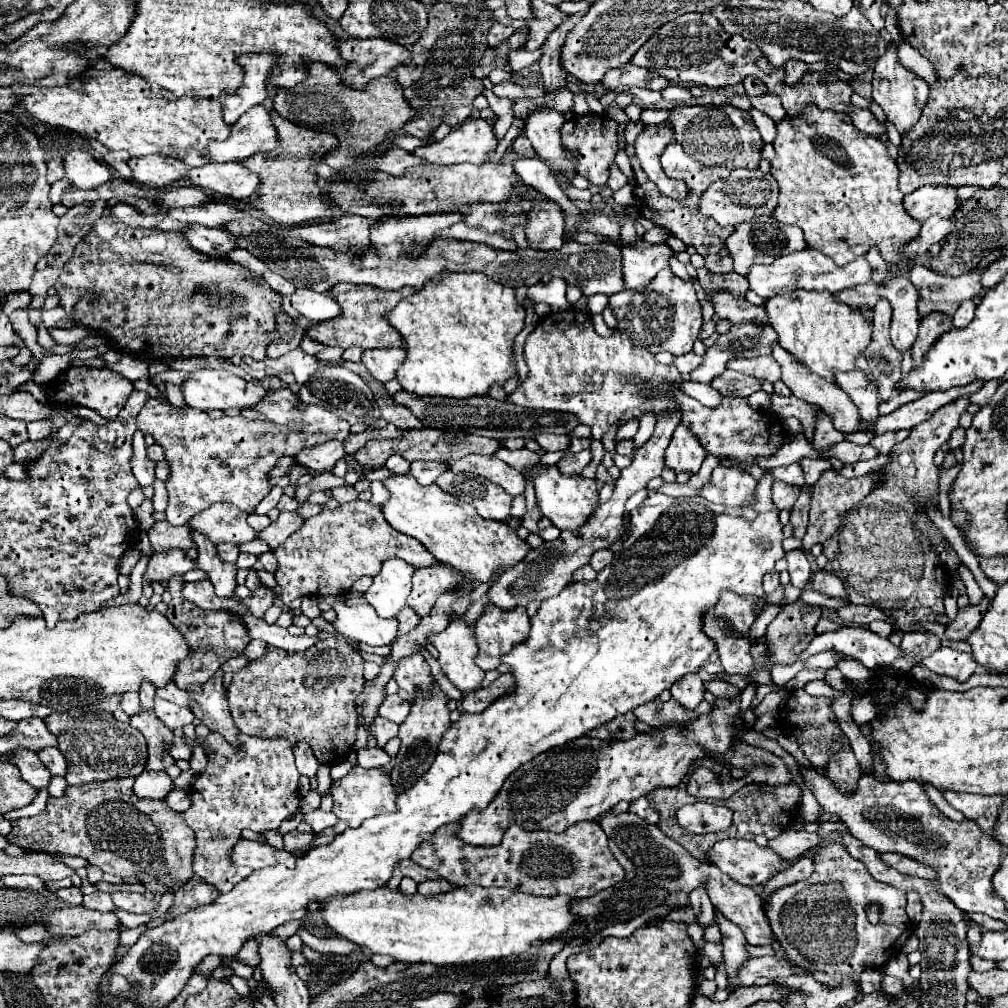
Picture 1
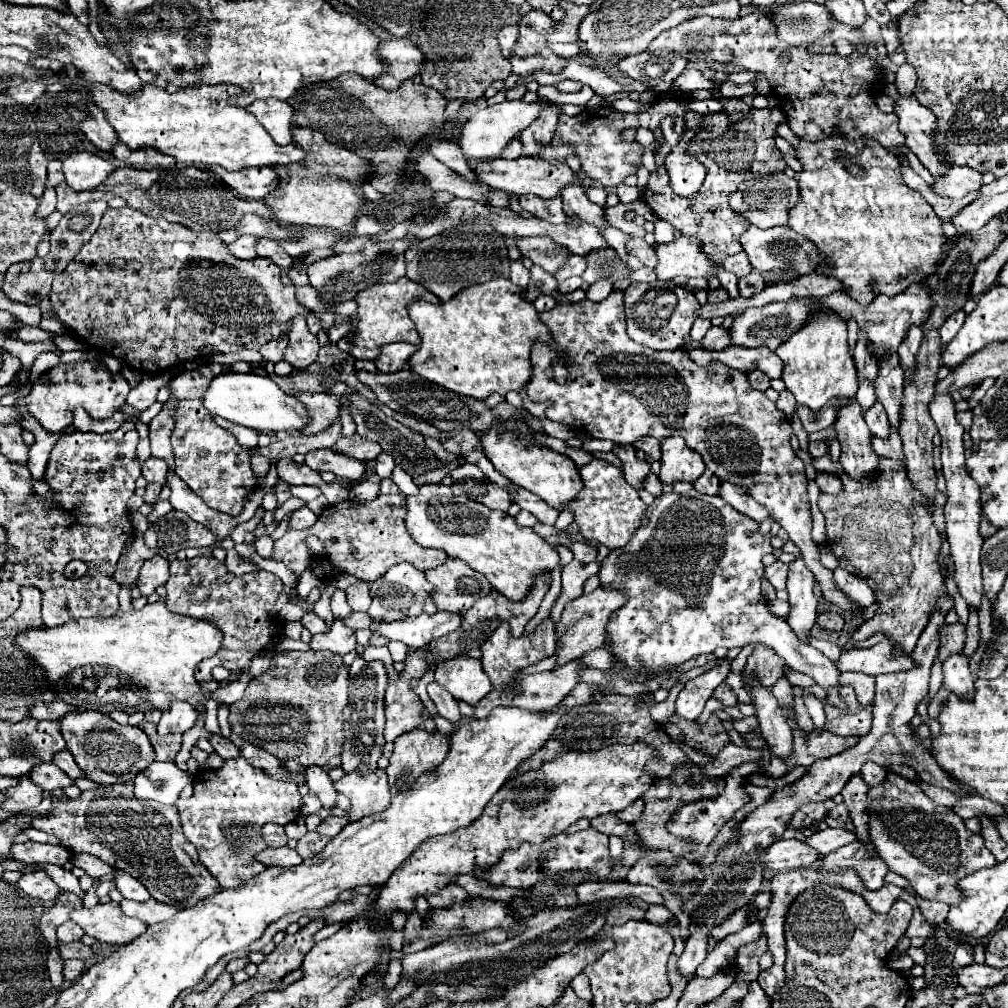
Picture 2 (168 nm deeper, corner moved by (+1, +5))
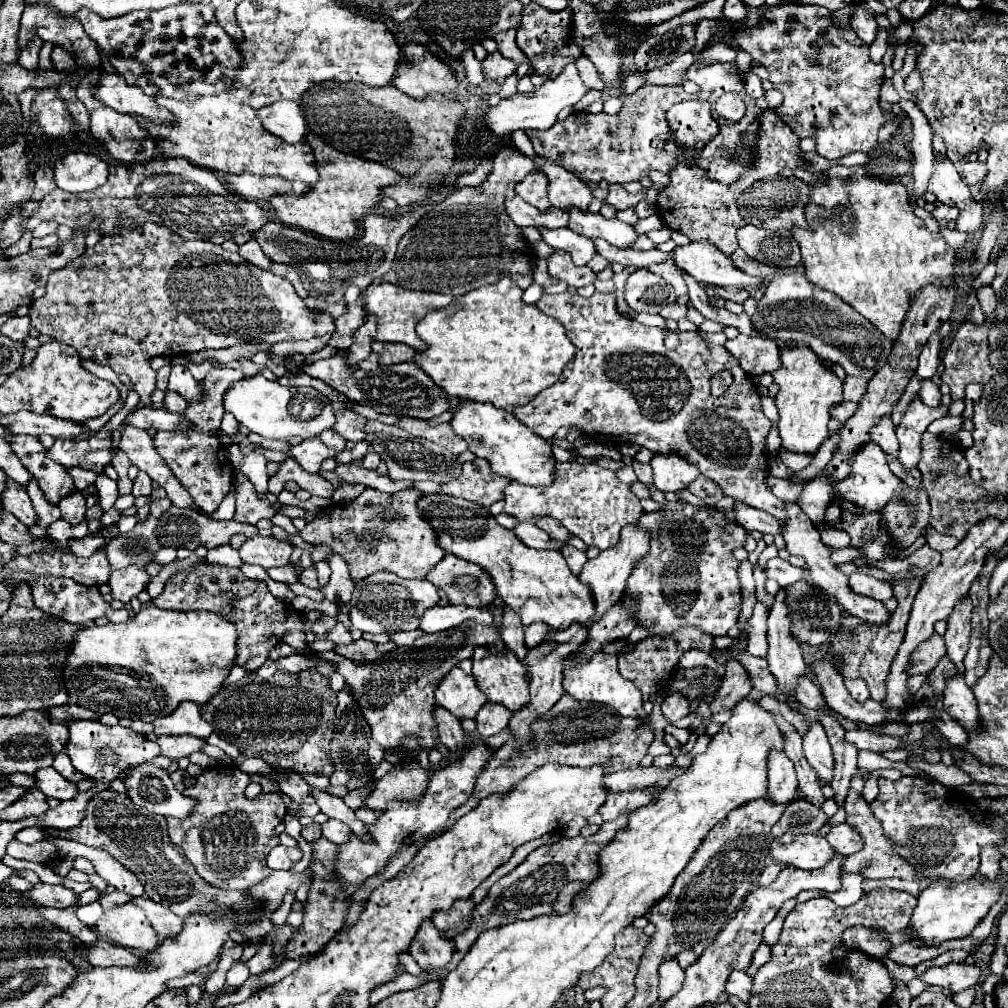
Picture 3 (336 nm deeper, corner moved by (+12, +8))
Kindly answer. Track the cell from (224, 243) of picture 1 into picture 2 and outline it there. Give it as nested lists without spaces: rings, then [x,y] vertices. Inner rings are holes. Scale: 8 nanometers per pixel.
[[[243,235],[235,243],[229,243],[227,247],[229,247],[229,253],[235,257],[257,257],[253,235]]]

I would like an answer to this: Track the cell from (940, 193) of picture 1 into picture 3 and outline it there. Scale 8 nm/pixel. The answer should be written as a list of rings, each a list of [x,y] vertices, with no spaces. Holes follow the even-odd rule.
[[[966,162],[966,176],[964,176],[964,182],[968,186],[972,184],[978,184],[980,180],[986,178],[986,164],[982,162]]]

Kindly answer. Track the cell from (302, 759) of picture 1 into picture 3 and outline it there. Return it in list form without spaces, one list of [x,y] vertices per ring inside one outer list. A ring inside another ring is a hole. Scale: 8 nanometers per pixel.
[[[312,790],[312,796],[314,796],[316,804],[320,806],[322,814],[326,814],[328,818],[338,818],[344,824],[348,824],[352,828],[352,832],[358,834],[358,838],[368,838],[370,836],[366,824],[356,818],[356,812],[352,808],[348,808],[342,798],[332,796],[328,792],[318,792],[318,790]]]

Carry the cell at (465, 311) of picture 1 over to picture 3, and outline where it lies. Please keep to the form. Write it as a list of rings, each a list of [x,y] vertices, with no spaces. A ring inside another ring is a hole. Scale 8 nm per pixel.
[[[502,274],[502,278],[494,284],[464,294],[456,304],[428,312],[416,326],[416,332],[428,344],[426,352],[416,354],[416,364],[448,396],[490,402],[498,408],[516,408],[528,404],[540,390],[552,386],[560,378],[564,366],[576,354],[576,346],[566,336],[564,326],[540,312],[534,304],[526,304],[522,300],[522,288],[518,288],[516,282],[506,274]]]

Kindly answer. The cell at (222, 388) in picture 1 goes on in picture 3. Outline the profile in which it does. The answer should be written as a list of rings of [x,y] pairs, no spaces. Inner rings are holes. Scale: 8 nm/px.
[[[252,376],[234,382],[224,394],[224,408],[236,416],[236,420],[262,438],[288,440],[294,436],[316,438],[324,430],[330,430],[336,422],[330,400],[314,388],[294,388],[270,382],[264,376]]]

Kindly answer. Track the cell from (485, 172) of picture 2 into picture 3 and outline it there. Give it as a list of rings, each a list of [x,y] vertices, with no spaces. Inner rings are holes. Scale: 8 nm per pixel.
[[[546,162],[544,168],[540,168],[548,178],[548,194],[550,194],[550,204],[560,208],[560,210],[568,210],[570,206],[588,212],[590,202],[594,200],[592,190],[570,170],[564,170],[562,166],[554,164],[554,162]]]

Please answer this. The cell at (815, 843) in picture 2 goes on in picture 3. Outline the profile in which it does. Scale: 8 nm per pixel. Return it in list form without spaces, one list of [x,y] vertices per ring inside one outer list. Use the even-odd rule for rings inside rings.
[[[846,822],[844,824],[836,824],[830,834],[826,836],[826,840],[830,842],[830,846],[844,854],[844,856],[850,856],[850,854],[856,854],[862,850],[864,842],[862,842],[862,836],[858,836],[856,830],[852,830]]]

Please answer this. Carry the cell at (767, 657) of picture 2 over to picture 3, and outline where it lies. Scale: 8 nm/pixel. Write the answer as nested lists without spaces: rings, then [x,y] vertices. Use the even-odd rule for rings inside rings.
[[[730,660],[726,664],[722,684],[720,684],[714,700],[710,702],[712,722],[724,724],[730,718],[734,704],[738,700],[742,700],[742,696],[748,696],[750,690],[752,690],[752,684],[750,684],[748,672],[736,660]]]

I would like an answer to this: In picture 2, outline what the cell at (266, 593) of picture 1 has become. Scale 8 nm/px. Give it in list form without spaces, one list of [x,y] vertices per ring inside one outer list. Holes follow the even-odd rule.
[[[215,557],[173,559],[169,571],[171,571],[171,577],[165,583],[165,589],[167,589],[165,603],[169,611],[195,617],[195,619],[205,619],[209,623],[215,623],[213,617],[221,617],[223,613],[222,618],[215,619],[217,621],[215,625],[223,633],[225,661],[221,661],[220,653],[217,652],[214,656],[200,662],[195,670],[197,683],[207,693],[213,693],[219,687],[219,683],[213,679],[211,669],[223,666],[229,671],[241,673],[243,669],[249,667],[249,661],[271,643],[273,633],[275,633],[275,629],[271,629],[271,619],[275,615],[273,605],[275,605],[277,595],[281,593],[283,583],[273,573],[265,573],[265,571],[253,571],[243,577],[235,577]]]

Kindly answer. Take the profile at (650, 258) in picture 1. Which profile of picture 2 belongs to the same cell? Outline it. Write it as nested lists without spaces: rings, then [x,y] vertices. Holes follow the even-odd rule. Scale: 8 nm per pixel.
[[[683,235],[671,243],[655,243],[651,249],[657,257],[655,275],[659,281],[713,275],[711,261],[701,253],[701,241],[697,237]]]

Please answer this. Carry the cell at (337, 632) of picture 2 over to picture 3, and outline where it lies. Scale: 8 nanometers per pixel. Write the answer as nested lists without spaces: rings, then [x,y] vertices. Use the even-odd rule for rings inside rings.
[[[356,640],[348,646],[338,646],[336,652],[350,658],[350,660],[358,660],[358,662],[364,662],[364,660],[375,660],[382,658],[386,654],[389,654],[396,649],[396,645],[393,641],[389,641],[384,644],[366,642],[366,640]]]

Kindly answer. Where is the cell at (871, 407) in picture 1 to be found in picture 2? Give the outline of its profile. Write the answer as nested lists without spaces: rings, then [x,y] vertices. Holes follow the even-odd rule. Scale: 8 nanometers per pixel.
[[[875,401],[875,405],[867,409],[865,421],[867,421],[869,431],[871,431],[873,435],[883,437],[883,439],[889,435],[889,421],[887,421],[885,409],[881,409],[881,403],[879,403],[879,401]]]

